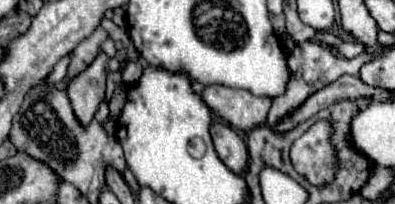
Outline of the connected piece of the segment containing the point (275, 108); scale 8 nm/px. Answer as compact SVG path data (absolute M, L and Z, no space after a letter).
M309 40L309 42L303 42L299 44L297 48L291 50L289 54L289 70L291 70L291 80L287 84L287 90L283 96L275 98L273 104L271 104L271 110L269 110L269 116L267 116L267 126L275 126L283 116L287 116L289 112L293 112L297 106L301 106L313 92L317 92L319 88L335 82L339 76L343 74L353 74L357 76L361 66L365 62L371 62L379 56L379 52L363 52L361 56L353 58L353 60L347 60L347 58L339 58L337 54L333 54L327 46L319 46L317 42Z

